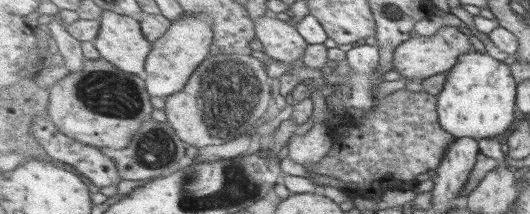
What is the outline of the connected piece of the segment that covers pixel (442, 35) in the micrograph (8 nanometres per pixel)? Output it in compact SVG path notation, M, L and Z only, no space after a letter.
M442 26L433 36L414 34L408 41L399 45L392 63L400 76L417 81L444 72L448 73L458 63L461 55L474 51L474 45L470 43L470 36L462 34L458 27Z

